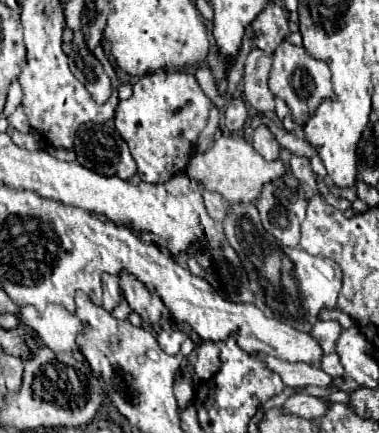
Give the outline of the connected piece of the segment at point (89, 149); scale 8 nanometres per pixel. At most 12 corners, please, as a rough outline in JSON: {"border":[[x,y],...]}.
{"border":[[114,121],[82,125],[74,153],[98,175],[132,179],[136,163]]}

